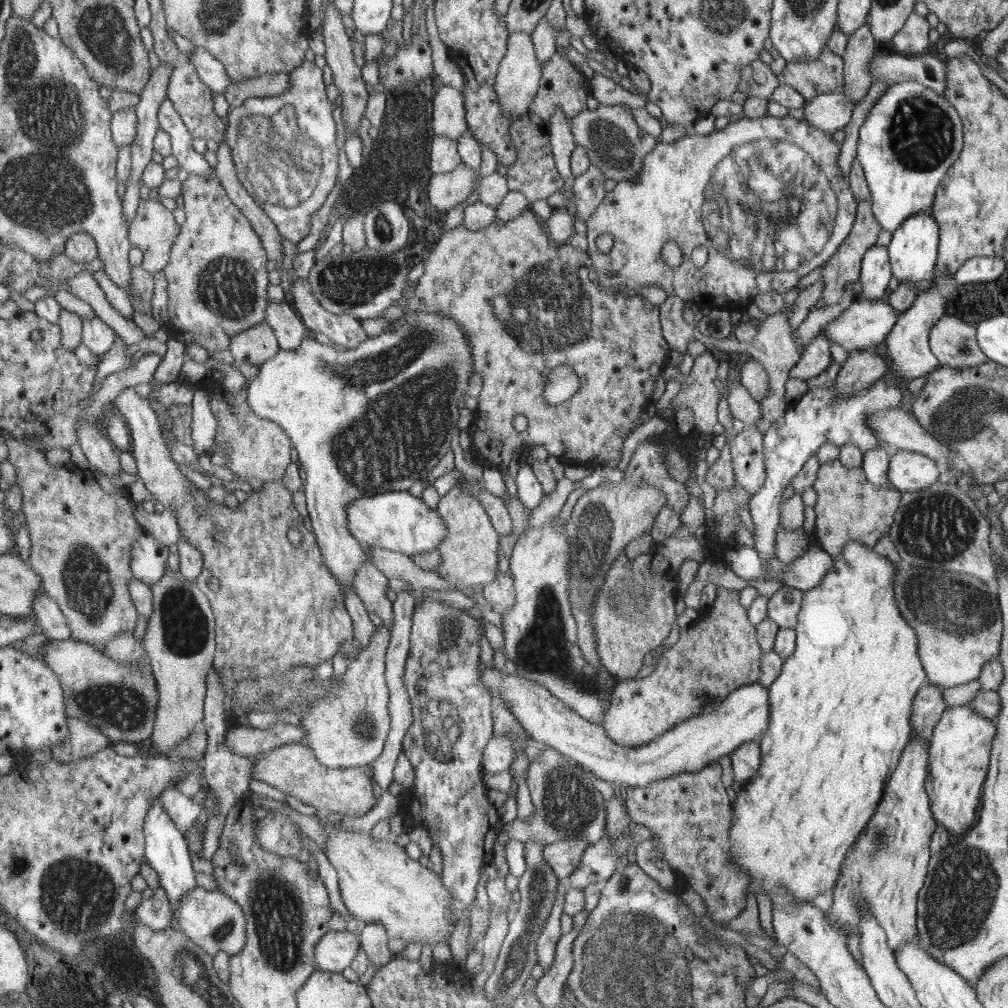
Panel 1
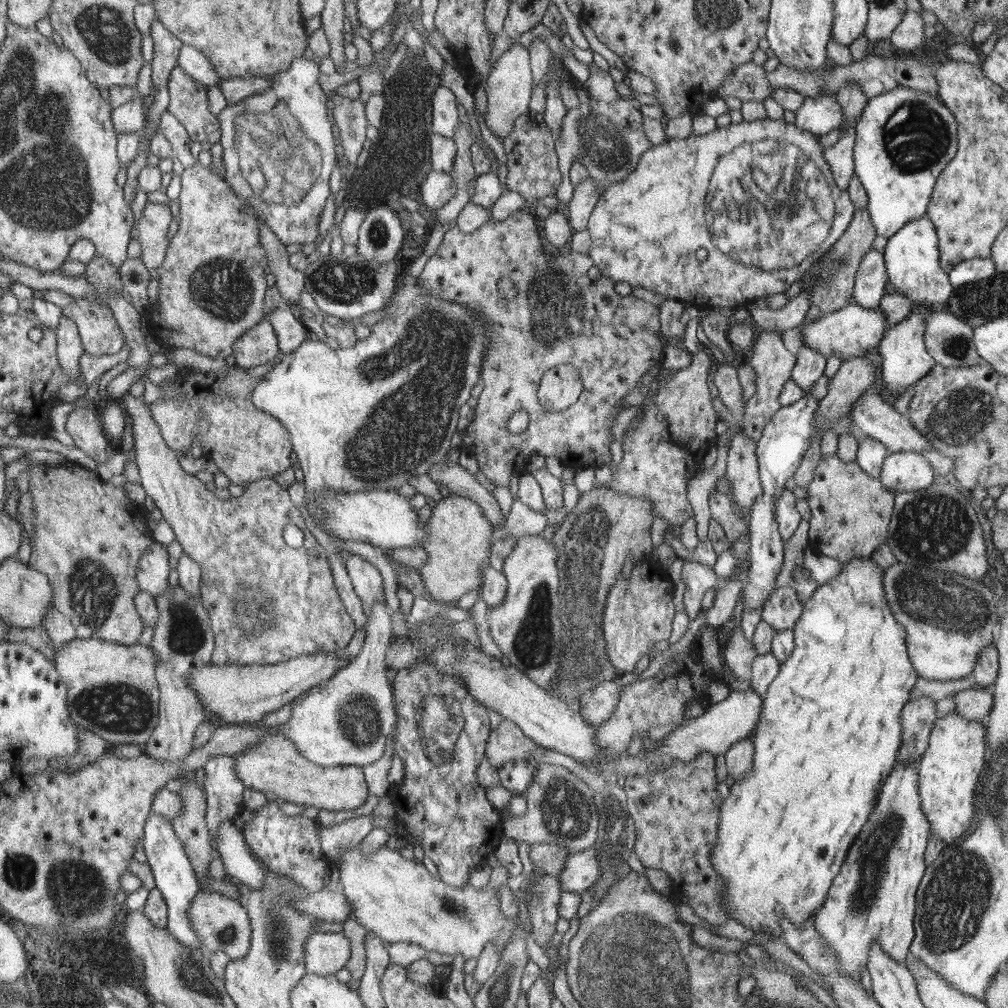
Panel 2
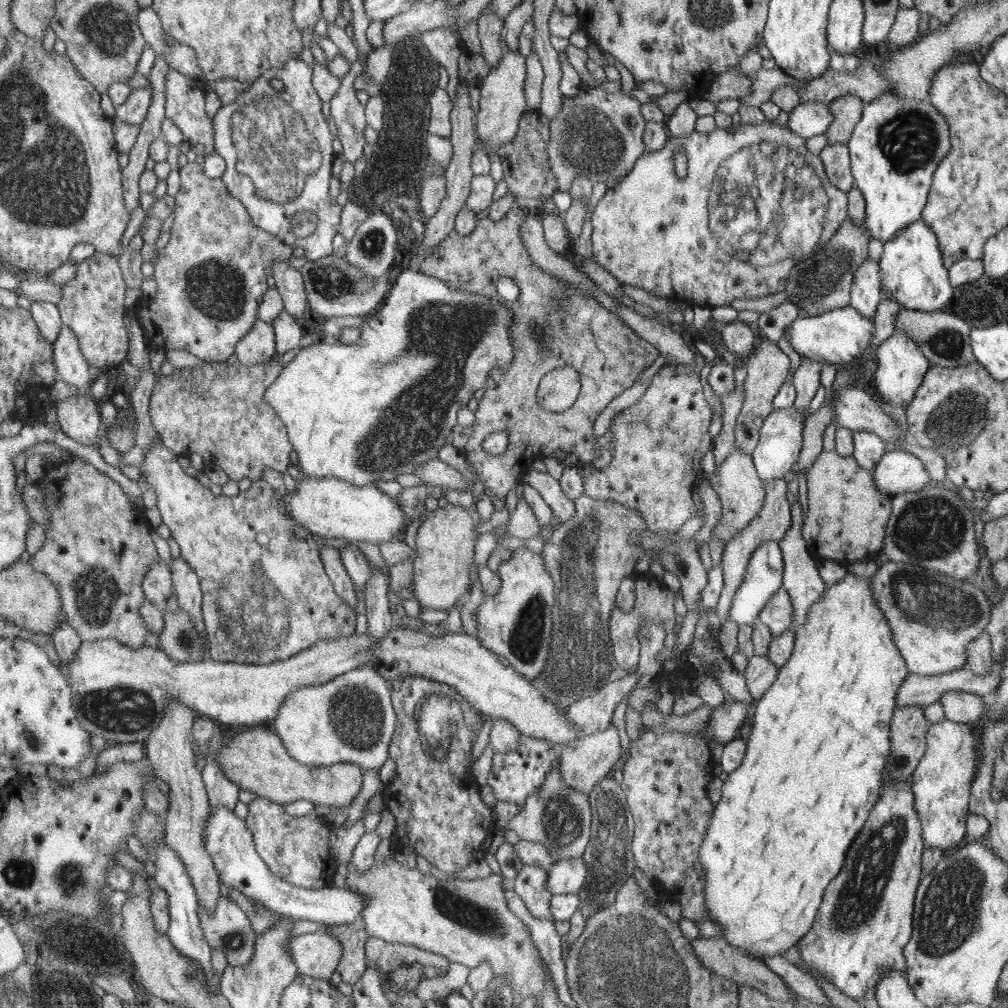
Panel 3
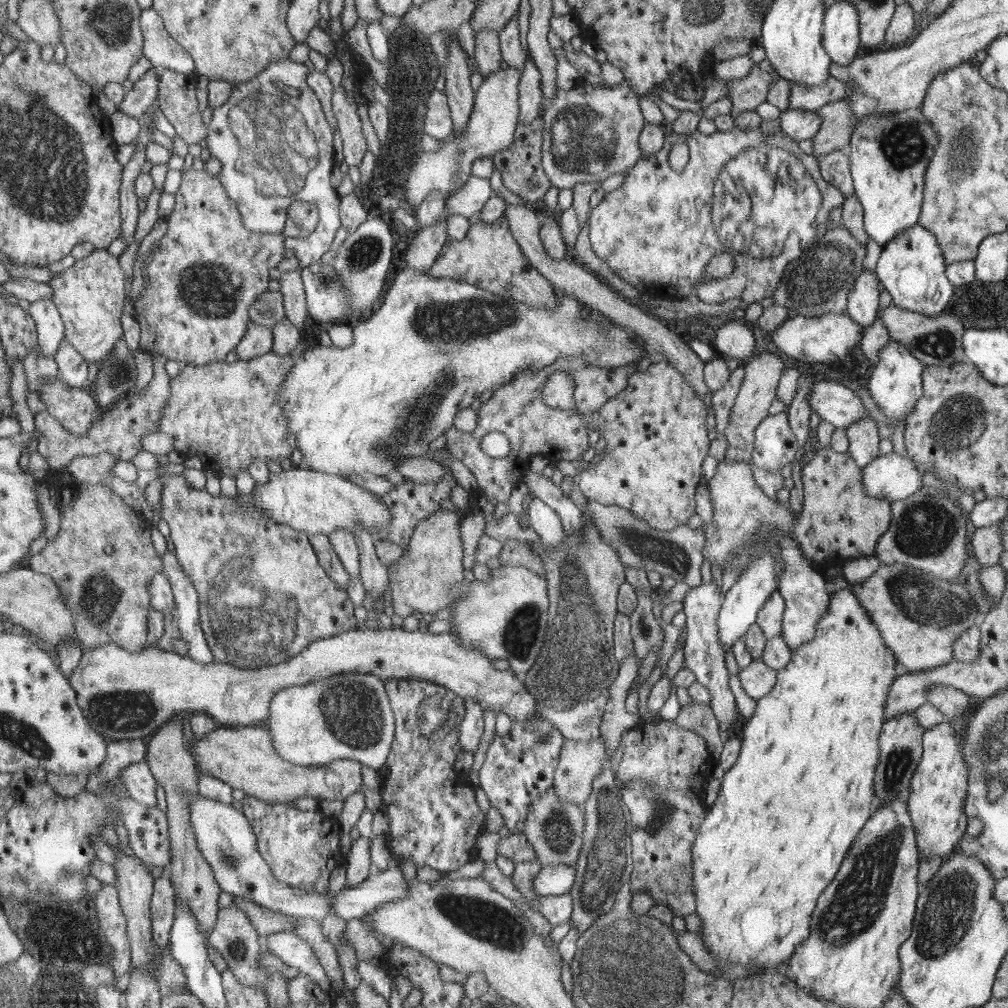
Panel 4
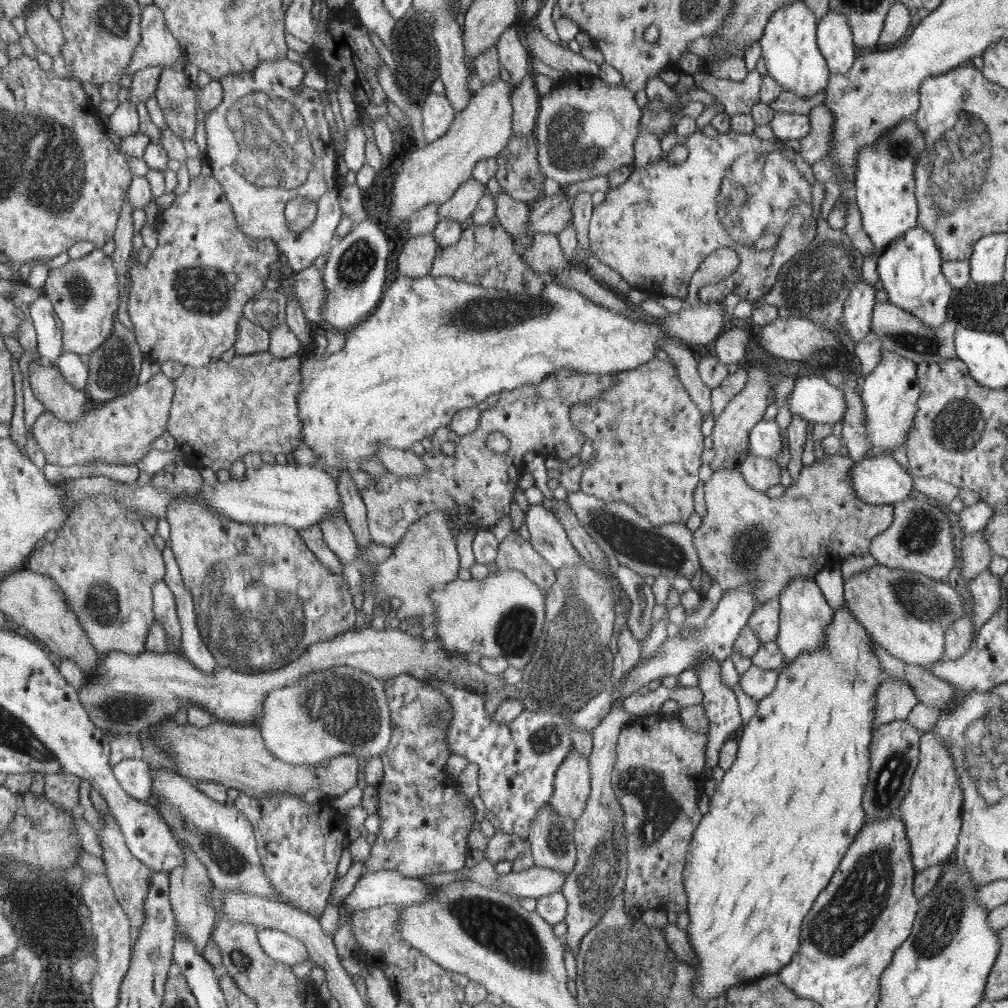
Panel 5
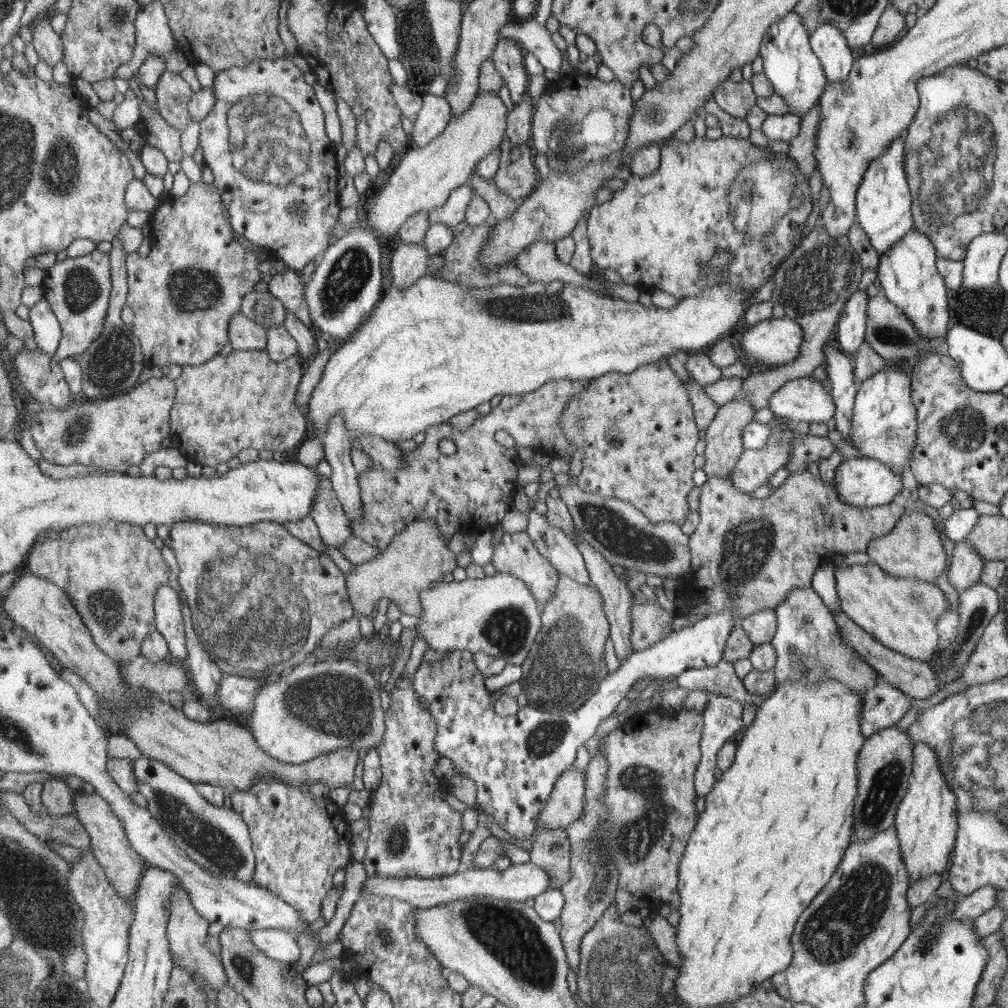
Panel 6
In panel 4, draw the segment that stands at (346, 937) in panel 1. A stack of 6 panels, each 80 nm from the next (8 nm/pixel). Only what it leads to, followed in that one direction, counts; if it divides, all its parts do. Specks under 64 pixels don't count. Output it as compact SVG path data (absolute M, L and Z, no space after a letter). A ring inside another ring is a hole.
M282 931L269 934L267 942L267 950L279 956L284 964L299 969L300 974L308 975L331 993L331 980L307 940L300 938L294 931Z

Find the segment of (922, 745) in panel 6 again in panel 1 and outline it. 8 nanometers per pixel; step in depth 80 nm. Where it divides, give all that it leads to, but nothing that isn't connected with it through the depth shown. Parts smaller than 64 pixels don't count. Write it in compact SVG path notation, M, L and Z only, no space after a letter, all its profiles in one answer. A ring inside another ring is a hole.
M954 705L943 712L933 726L929 740L926 796L934 820L950 834L969 831L977 821L984 780L990 767L990 754L997 726L968 705Z

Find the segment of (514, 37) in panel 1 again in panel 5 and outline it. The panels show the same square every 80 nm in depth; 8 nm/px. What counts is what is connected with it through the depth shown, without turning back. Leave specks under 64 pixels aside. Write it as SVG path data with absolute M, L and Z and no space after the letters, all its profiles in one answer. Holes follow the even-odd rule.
M502 78L494 80L492 84L485 84L482 90L472 93L468 106L455 115L455 120L446 135L428 143L424 148L414 148L411 152L408 152L404 164L402 164L402 171L396 176L392 189L392 207L388 211L388 220L391 225L402 226L406 224L410 214L414 214L415 211L427 206L427 204L436 203L441 205L446 203L467 180L471 179L474 175L475 164L479 160L495 157L505 150L514 134L512 115L515 109L511 103L511 92L513 90L512 82L506 82Z

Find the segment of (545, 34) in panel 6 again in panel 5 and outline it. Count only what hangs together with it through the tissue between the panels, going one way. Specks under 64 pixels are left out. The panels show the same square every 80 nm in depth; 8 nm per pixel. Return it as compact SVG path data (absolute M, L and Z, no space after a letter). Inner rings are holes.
M525 26L521 32L522 40L530 52L530 56L540 59L545 65L558 71L570 74L581 73L584 76L596 77L598 74L598 63L587 60L580 53L574 53L571 49L565 49L561 45L555 45L544 37L539 30L529 30Z

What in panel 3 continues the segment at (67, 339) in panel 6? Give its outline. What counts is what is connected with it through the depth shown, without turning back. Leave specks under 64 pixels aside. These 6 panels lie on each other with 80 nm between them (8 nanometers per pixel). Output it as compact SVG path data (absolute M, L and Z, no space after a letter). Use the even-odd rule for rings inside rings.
M95 251L84 262L77 263L76 277L60 287L60 301L56 303L63 314L64 325L78 340L80 352L91 366L104 368L120 364L127 356L129 338L125 330L125 292L127 290L118 259Z

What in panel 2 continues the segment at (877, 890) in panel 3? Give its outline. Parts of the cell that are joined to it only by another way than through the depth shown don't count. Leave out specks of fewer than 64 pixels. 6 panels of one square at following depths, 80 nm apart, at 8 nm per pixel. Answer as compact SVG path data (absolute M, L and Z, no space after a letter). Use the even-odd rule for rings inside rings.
M917 764L896 766L885 780L876 807L869 814L852 847L833 879L825 902L815 915L815 927L823 941L837 954L839 971L851 979L860 979L860 966L866 966L870 947L878 943L895 962L904 964L915 937L916 892L925 875L925 850L930 838L930 824L922 811L918 794Z

